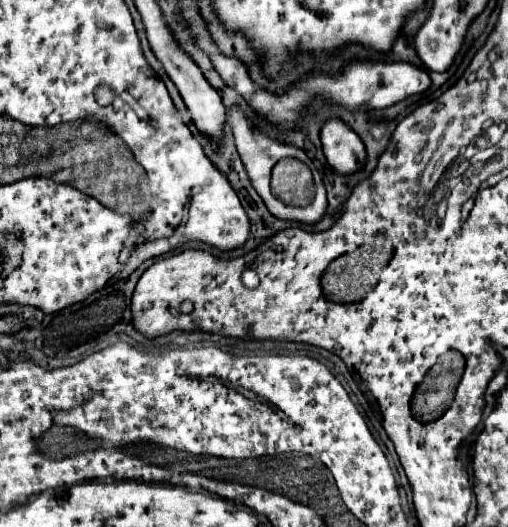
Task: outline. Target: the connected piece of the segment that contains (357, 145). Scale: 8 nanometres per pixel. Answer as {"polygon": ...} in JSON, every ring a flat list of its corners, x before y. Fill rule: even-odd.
{"polygon":[[330,117,324,121,320,129,320,141,328,163,338,173,358,171,366,161,364,143,342,119]]}

